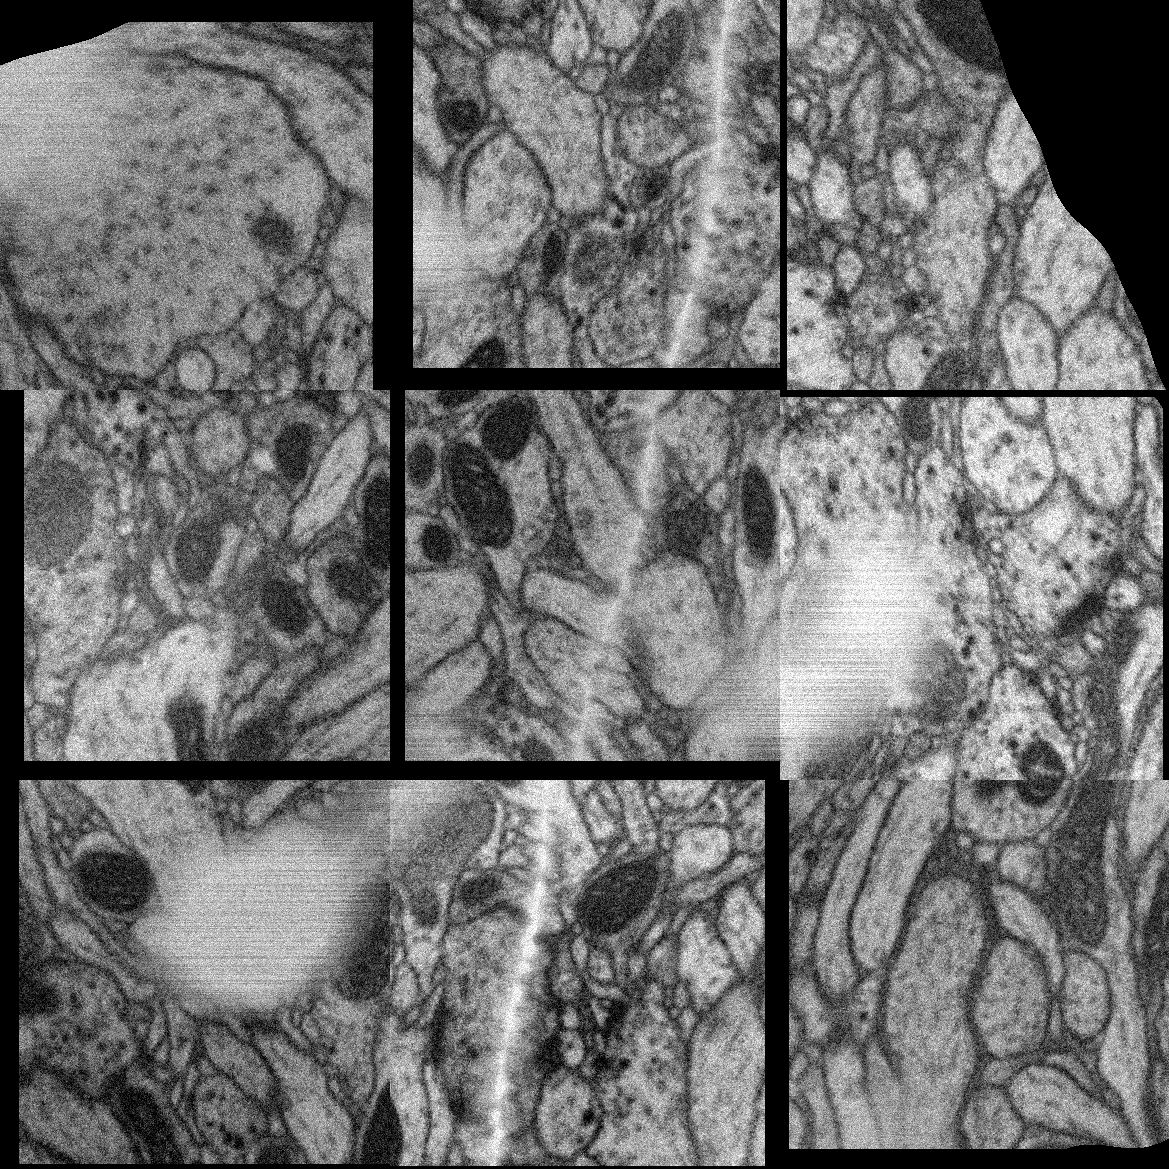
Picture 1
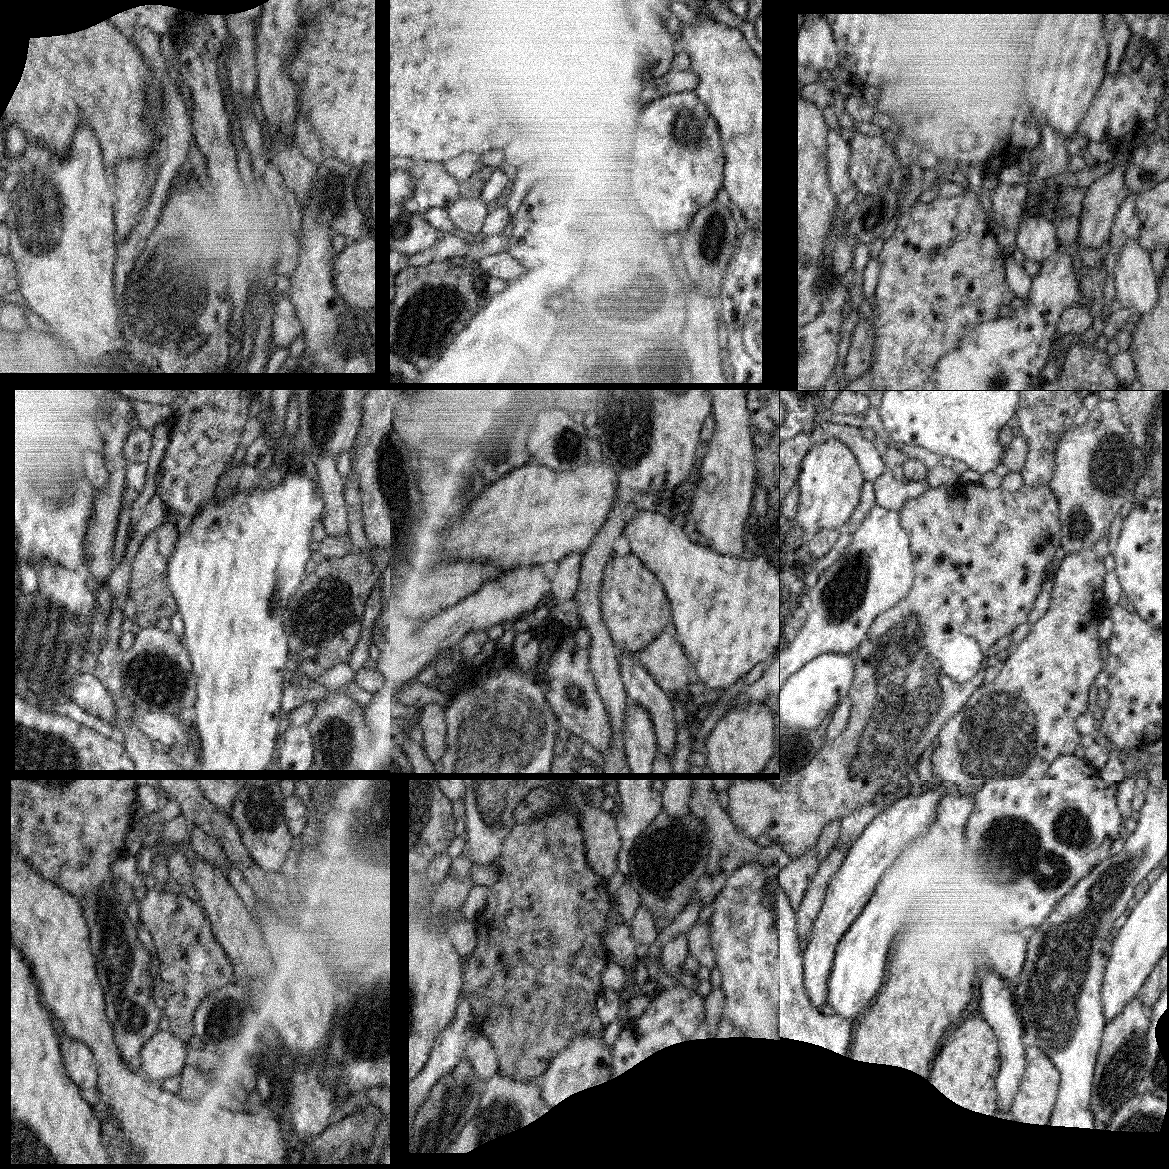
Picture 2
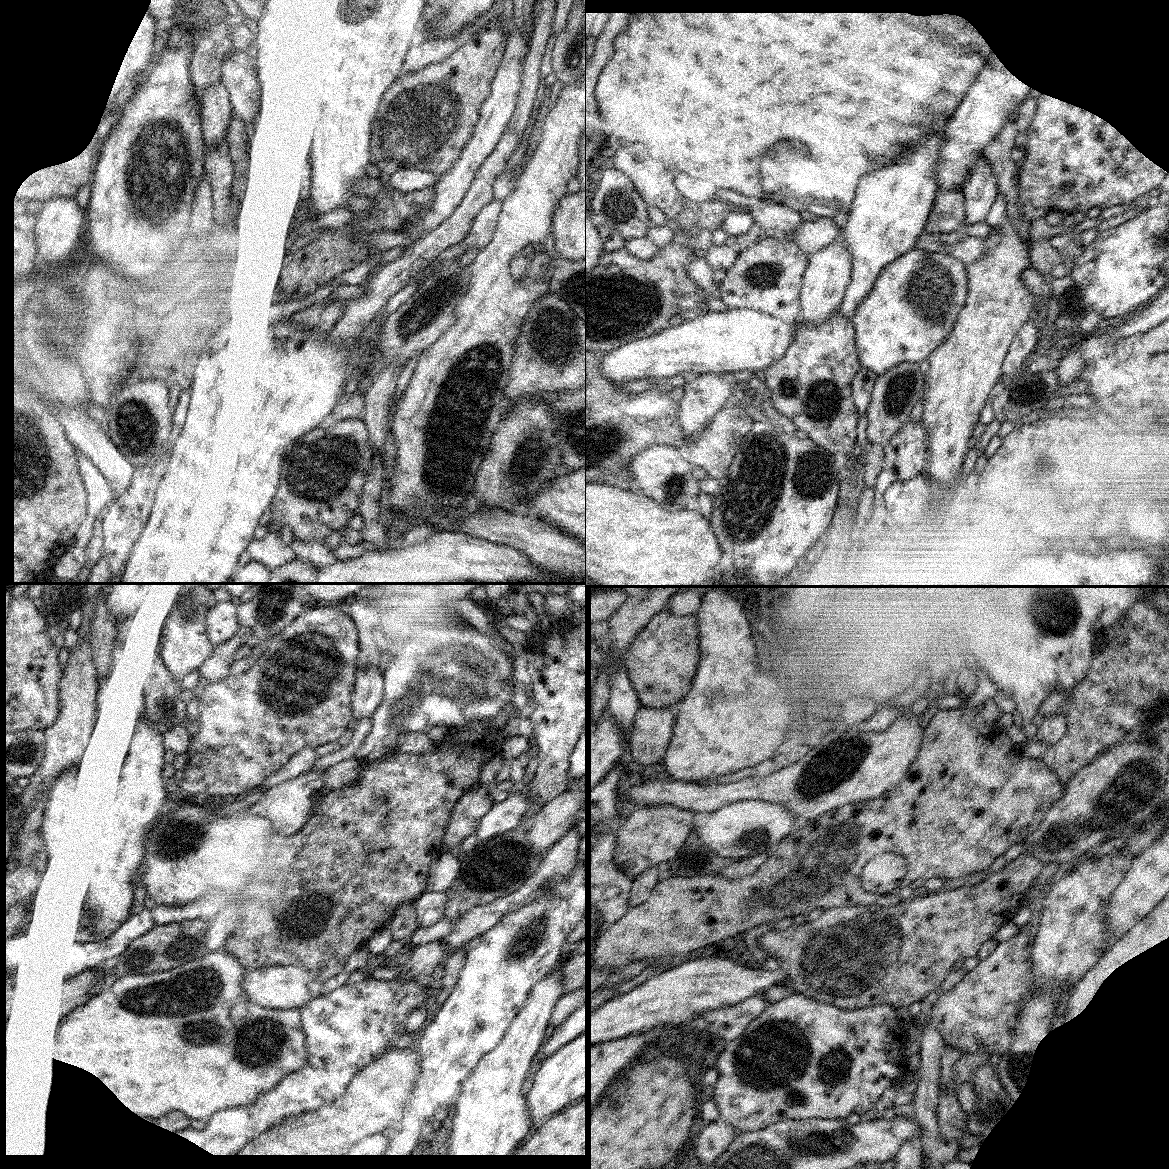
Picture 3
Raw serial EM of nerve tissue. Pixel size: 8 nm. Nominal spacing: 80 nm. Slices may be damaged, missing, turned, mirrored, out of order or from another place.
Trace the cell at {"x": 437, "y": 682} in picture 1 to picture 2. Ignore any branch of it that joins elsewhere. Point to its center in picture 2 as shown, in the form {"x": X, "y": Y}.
{"x": 523, "y": 589}

